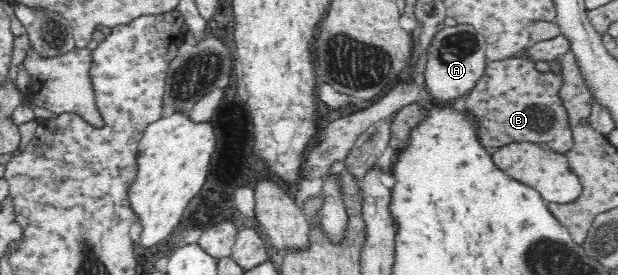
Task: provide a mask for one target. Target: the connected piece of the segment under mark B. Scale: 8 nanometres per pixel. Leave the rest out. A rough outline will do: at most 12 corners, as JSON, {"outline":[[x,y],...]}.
{"outline":[[522,54],[465,100],[477,142],[573,148],[563,74]]}

